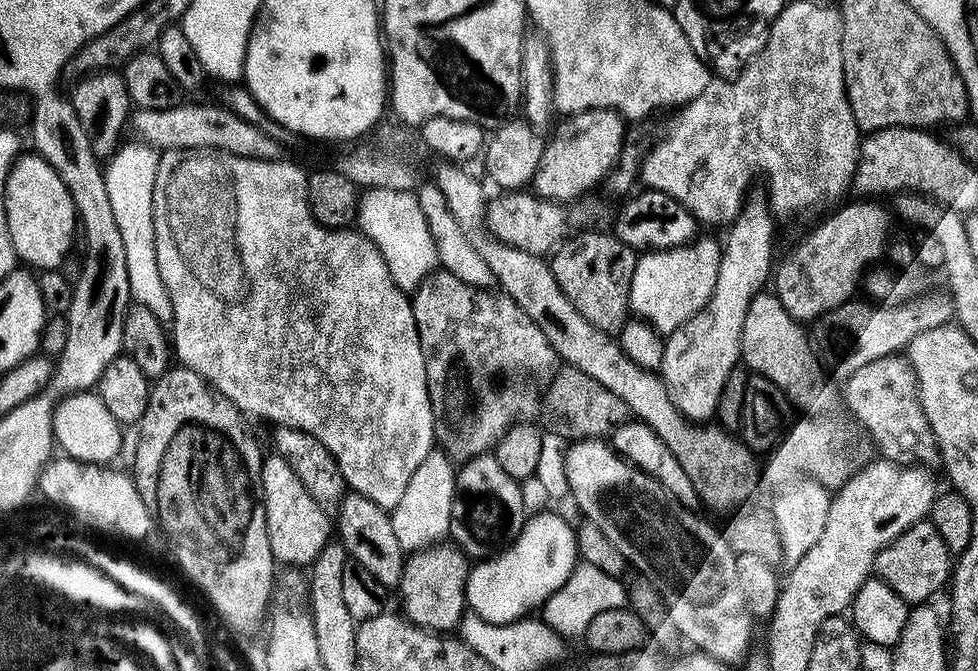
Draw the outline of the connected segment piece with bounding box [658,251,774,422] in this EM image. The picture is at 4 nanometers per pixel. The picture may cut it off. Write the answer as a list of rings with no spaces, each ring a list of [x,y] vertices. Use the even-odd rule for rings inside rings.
[[[723,252],[718,266],[718,282],[702,310],[695,312],[682,326],[667,333],[664,341],[664,353],[658,369],[661,380],[670,394],[671,401],[685,417],[693,422],[709,421],[716,413],[720,396],[731,371],[738,367],[742,357],[740,343],[742,330],[750,302],[760,295],[765,287],[764,279],[774,272],[774,252]]]

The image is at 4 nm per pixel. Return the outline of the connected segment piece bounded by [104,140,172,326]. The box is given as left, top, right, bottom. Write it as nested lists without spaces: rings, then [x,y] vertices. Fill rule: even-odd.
[[[141,140],[125,141],[116,155],[104,168],[105,195],[114,206],[114,218],[118,218],[118,230],[122,230],[122,242],[126,242],[126,270],[130,274],[131,299],[146,306],[165,326],[172,323],[172,303],[166,286],[162,286],[162,274],[158,274],[158,258],[154,250],[154,178],[158,174],[160,152]]]

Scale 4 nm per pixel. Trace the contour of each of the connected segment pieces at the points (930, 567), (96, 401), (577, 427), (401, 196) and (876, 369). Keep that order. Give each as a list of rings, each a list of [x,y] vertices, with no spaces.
[[[928,518],[919,520],[917,524],[912,524],[904,532],[900,532],[898,538],[894,538],[894,542],[887,544],[876,555],[876,567],[874,569],[875,575],[892,587],[909,606],[927,604],[933,596],[943,593],[953,571],[953,553],[948,551],[946,542],[942,542],[942,534],[938,534],[938,530],[932,525],[931,519]]]
[[[81,390],[65,395],[52,409],[52,435],[65,457],[81,464],[111,465],[124,444],[122,425],[106,410],[106,402],[92,390]]]
[[[563,365],[556,370],[552,380],[543,389],[542,404],[546,412],[548,408],[549,414],[557,420],[557,430],[569,436],[572,442],[607,437],[630,416],[628,403],[618,398],[618,394],[606,390],[602,382],[594,382],[590,374],[583,374],[582,370],[572,365]]]
[[[367,189],[359,197],[358,228],[378,246],[394,282],[404,292],[415,292],[428,273],[437,267],[434,238],[430,226],[426,226],[420,197],[415,191]]]
[[[900,354],[878,358],[847,377],[842,388],[842,400],[858,419],[872,430],[871,439],[880,447],[879,455],[901,466],[913,463],[912,452],[920,460],[936,460],[936,437],[924,413],[916,372]]]

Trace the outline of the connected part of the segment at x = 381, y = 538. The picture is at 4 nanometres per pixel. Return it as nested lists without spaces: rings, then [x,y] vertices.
[[[349,491],[340,502],[334,528],[339,543],[343,544],[344,551],[355,563],[366,566],[366,570],[370,570],[370,574],[374,574],[374,578],[378,578],[378,582],[382,582],[388,589],[399,589],[406,553],[394,534],[389,509],[378,506],[378,502],[366,498],[361,492]]]

